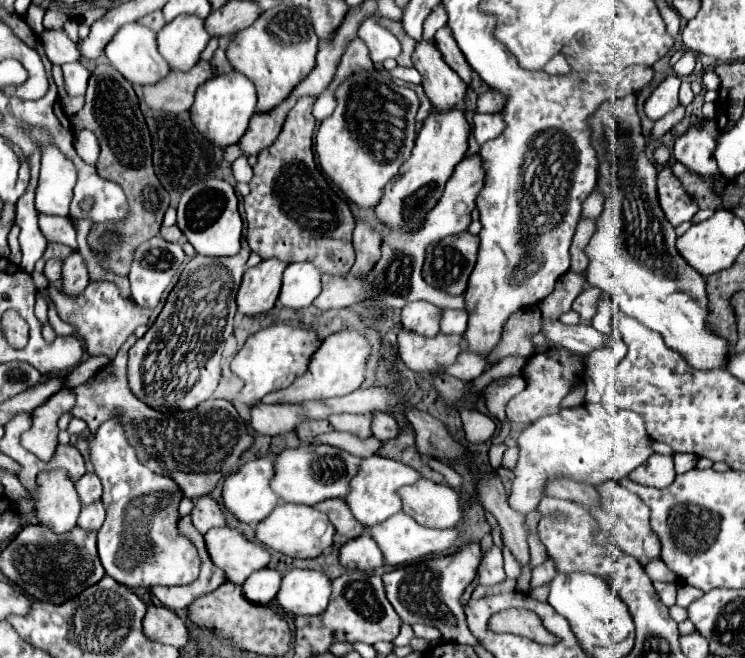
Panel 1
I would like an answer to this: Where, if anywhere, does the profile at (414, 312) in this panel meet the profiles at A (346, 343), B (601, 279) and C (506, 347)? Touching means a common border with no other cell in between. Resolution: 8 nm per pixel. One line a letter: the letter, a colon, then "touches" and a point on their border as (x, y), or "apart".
A: apart
B: apart
C: apart

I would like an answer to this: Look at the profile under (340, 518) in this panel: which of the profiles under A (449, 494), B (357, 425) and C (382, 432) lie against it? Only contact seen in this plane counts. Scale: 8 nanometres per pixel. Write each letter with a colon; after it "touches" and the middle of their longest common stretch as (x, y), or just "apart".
A: apart
B: apart
C: apart

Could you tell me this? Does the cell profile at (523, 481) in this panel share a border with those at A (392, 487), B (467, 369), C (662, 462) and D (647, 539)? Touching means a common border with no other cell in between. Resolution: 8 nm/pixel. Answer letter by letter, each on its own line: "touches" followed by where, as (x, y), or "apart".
A: apart
B: apart
C: touches (639, 464)
D: touches (607, 482)

